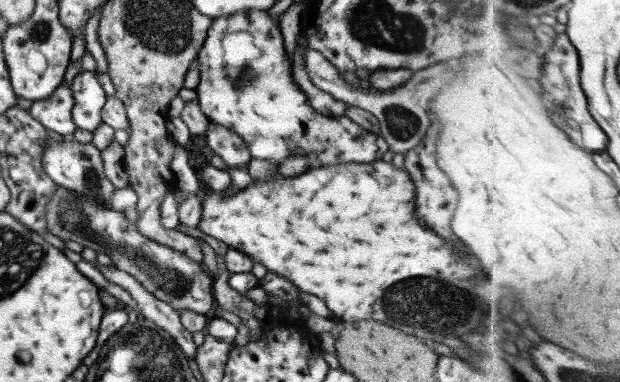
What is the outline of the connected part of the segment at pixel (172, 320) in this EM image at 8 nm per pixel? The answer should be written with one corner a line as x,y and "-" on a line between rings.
94,263
93,266
98,270
108,282
120,286
122,290
126,290
130,298
136,302
137,312
140,312
142,318
148,319
168,332
173,340
180,347
183,354
194,360
194,343
192,342
191,332
184,330
179,321
179,314
167,305
164,301
156,299
148,291
142,288
142,285
124,271
118,271
116,266
103,266

